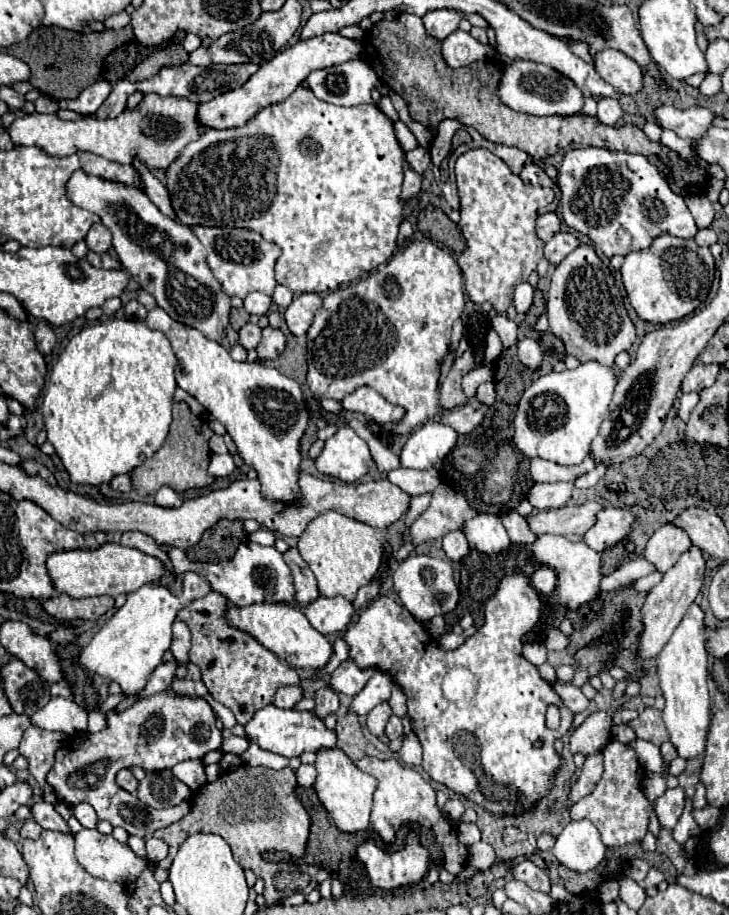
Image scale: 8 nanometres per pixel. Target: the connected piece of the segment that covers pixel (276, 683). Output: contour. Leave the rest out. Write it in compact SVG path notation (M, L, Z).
M209 592L203 598L193 600L189 606L185 606L177 618L187 622L191 630L191 650L189 660L201 668L201 680L207 686L209 694L227 706L239 724L251 722L253 714L269 704L275 702L277 688L285 684L299 684L299 676L293 666L279 660L273 652L269 652L265 646L261 646L253 636L233 630L223 614L227 606L227 598L223 598L217 592Z

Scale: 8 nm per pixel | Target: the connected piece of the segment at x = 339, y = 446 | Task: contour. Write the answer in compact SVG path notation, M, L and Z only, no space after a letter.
M341 426L331 438L327 438L319 458L315 460L321 474L343 482L357 482L367 474L371 464L373 460L367 444L353 432L351 426Z

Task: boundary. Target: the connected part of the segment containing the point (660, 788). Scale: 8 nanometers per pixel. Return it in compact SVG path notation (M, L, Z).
M649 773L643 783L643 792L649 802L655 802L667 790L665 777Z

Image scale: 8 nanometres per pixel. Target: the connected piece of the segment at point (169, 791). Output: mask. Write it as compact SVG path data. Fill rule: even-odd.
M171 770L147 772L139 782L137 798L151 808L173 808L193 798L193 790L177 780Z

